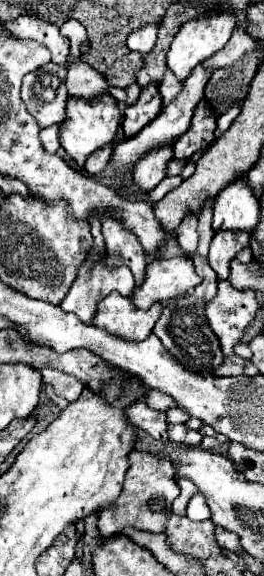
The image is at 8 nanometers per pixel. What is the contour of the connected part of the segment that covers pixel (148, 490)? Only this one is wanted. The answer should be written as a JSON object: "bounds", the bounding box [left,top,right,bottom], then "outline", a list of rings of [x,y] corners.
{"bounds":[98,451,180,537],"outline":[[[132,451],[128,459],[130,459],[130,469],[126,471],[120,497],[110,507],[98,513],[100,535],[110,537],[122,531],[124,527],[134,527],[134,529],[150,531],[150,533],[164,533],[166,521],[170,515],[170,505],[180,493],[176,479],[174,479],[174,463],[170,463],[168,459],[156,457],[152,453],[144,453],[144,451]]]}

